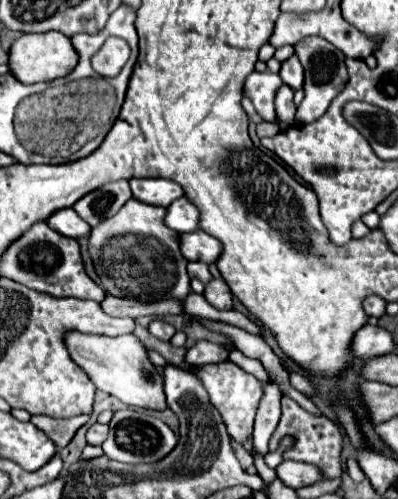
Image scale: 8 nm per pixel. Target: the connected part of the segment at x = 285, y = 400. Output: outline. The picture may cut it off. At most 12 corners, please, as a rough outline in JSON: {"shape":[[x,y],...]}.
{"shape":[[289,396],[269,440],[285,434],[295,446],[283,460],[309,462],[325,478],[343,474],[343,434],[325,416],[305,412]]}

